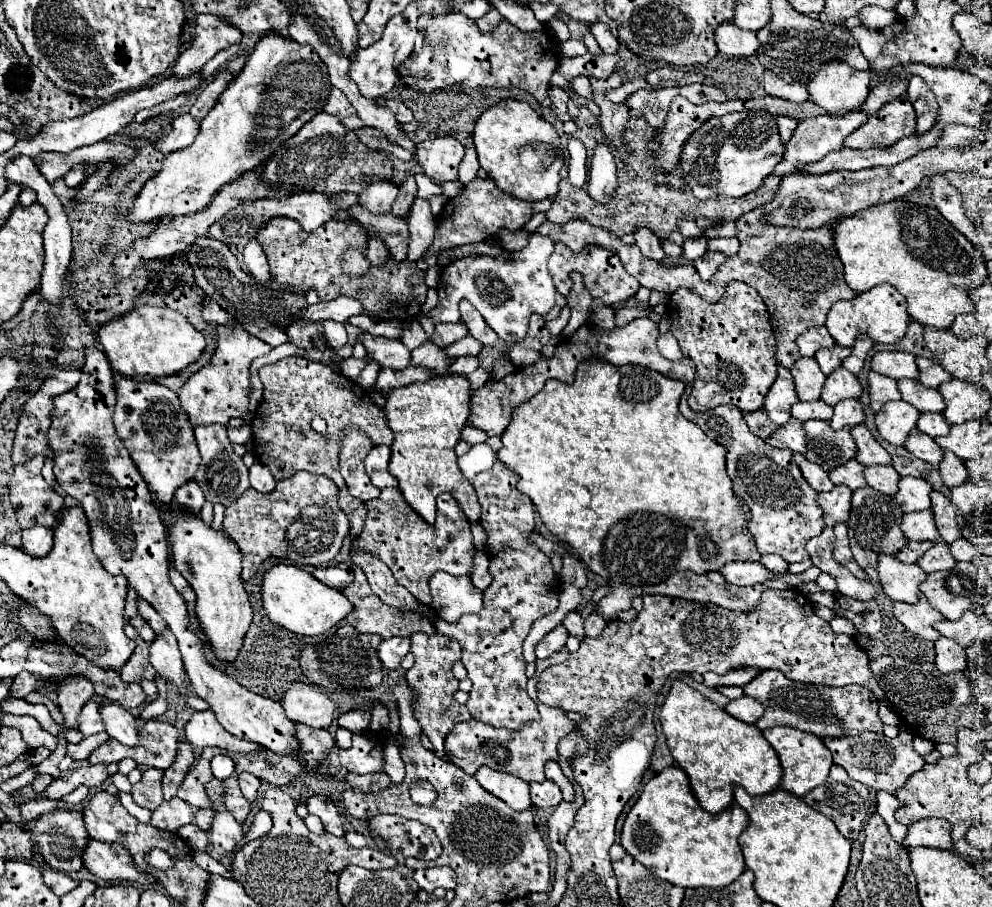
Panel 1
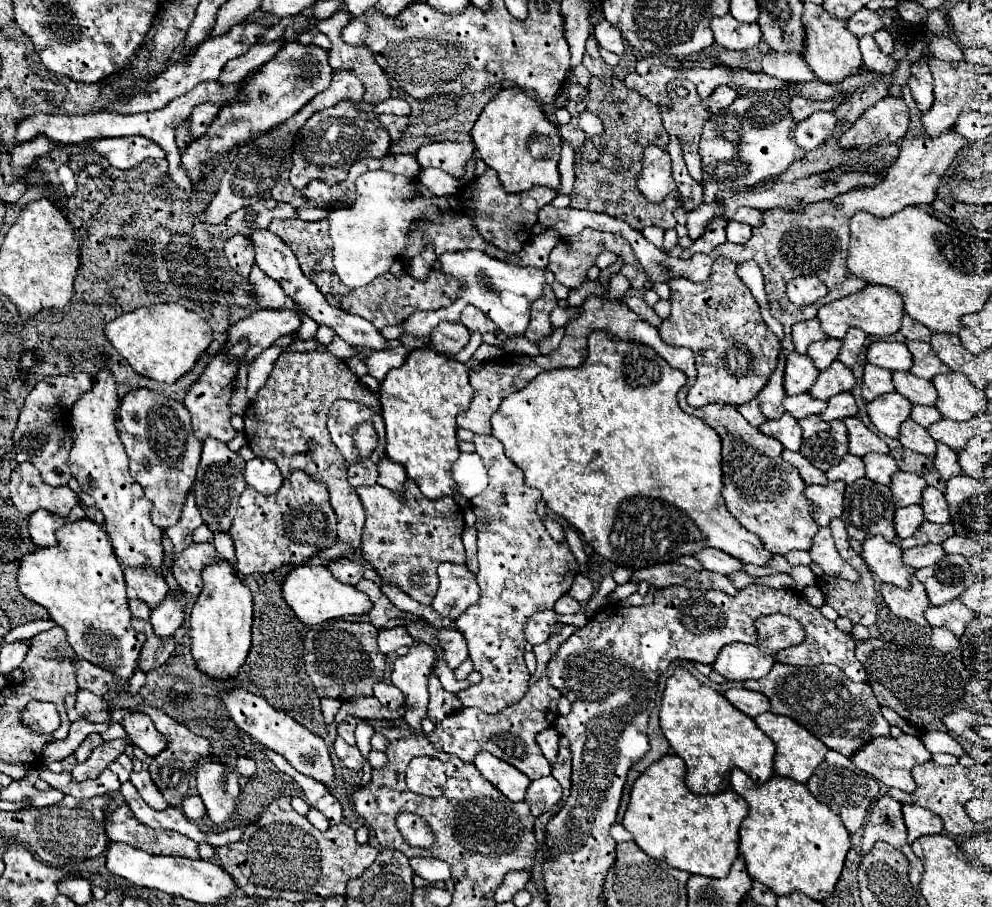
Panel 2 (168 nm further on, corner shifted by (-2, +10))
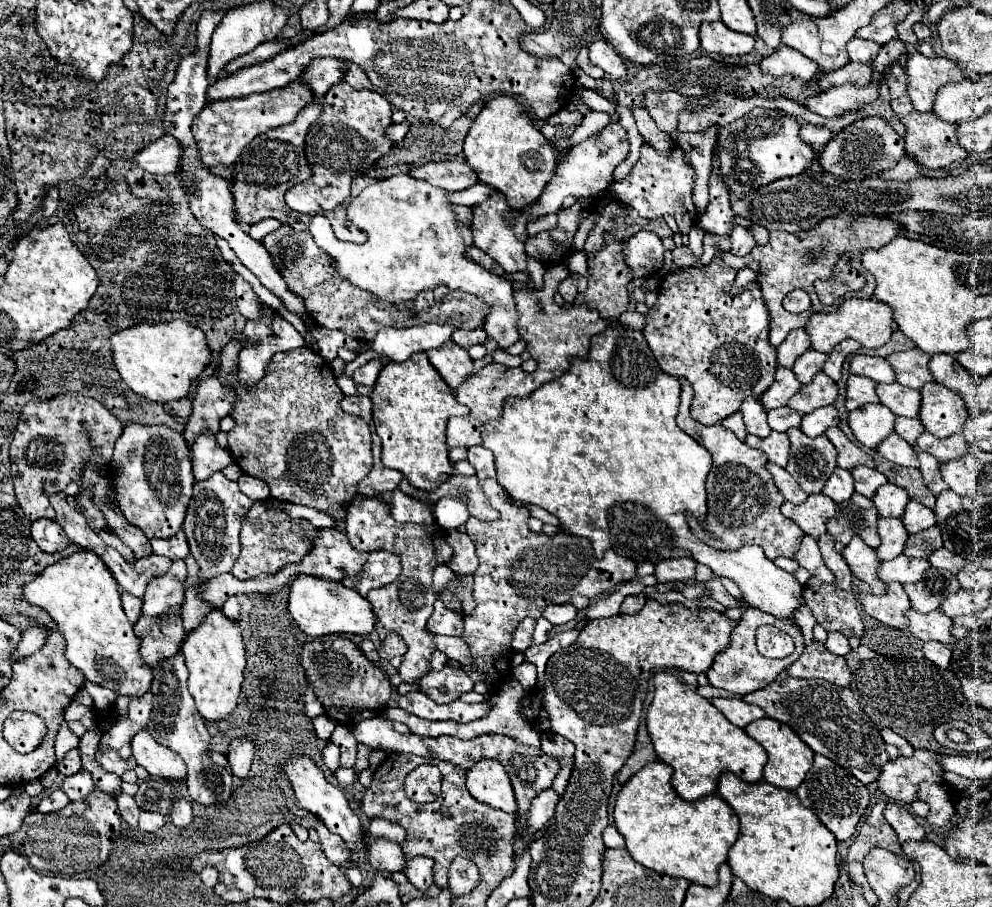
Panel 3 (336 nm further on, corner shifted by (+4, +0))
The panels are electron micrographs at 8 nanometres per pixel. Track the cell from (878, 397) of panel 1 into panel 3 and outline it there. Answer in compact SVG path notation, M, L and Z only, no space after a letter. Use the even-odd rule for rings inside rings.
M850 376L848 378L848 386L846 386L846 410L854 410L854 408L860 408L868 402L878 402L878 396L874 392L876 384L866 378L866 376Z

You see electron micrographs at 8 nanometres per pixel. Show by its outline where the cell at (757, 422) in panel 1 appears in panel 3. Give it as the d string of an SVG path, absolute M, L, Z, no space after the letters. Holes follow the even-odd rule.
M732 414L732 416L728 416L728 418L724 418L722 422L720 422L724 428L728 428L730 432L734 432L736 434L736 438L740 438L740 440L744 440L746 438L746 426L744 426L744 422L742 422L742 414Z

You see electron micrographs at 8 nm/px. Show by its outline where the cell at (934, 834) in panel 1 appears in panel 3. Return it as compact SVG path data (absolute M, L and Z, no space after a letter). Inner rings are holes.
M896 802L886 804L884 818L894 828L894 832L898 834L900 844L906 840L924 840L924 836L926 836L924 828L916 822L916 818L910 814L910 810L896 804Z

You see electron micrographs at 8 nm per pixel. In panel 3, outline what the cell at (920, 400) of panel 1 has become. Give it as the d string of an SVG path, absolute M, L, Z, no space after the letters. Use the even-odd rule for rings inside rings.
M898 382L892 384L876 384L876 394L880 404L886 404L896 416L914 418L920 410L920 392L906 388Z

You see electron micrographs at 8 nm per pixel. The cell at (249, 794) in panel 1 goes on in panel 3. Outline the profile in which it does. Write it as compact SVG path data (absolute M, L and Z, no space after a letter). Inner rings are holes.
M250 738L234 740L228 746L228 762L230 762L230 770L234 776L246 778L246 774L250 772L252 758L254 758L254 742Z

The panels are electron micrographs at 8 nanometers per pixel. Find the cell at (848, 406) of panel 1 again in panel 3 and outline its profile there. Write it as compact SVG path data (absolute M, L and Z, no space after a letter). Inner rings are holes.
M830 404L830 406L822 406L820 410L814 410L810 414L804 414L802 416L802 424L800 424L800 430L810 436L810 438L816 438L820 434L826 432L826 428L830 426L838 426L838 412L836 408Z

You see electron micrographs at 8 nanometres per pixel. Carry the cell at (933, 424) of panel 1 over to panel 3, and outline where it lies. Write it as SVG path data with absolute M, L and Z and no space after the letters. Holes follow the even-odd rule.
M896 418L894 420L894 432L906 440L908 444L914 444L916 438L924 432L924 426L918 418Z

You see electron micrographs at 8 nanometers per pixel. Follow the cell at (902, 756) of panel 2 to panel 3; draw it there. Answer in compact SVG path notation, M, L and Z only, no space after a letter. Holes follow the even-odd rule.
M914 750L914 756L910 758L904 758L904 756L898 756L894 762L888 762L884 768L882 768L882 774L878 776L878 790L888 796L890 800L894 802L900 802L900 804L912 804L918 800L918 786L922 782L944 782L942 774L944 774L944 768L938 764L938 758L940 754L938 752L932 752L932 750Z

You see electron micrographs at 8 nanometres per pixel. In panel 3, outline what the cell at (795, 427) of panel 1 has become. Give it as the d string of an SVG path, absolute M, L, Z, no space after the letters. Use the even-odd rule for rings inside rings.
M772 432L768 438L758 438L758 436L746 436L744 440L748 446L758 448L766 454L768 462L778 464L778 466L786 466L788 462L788 452L790 452L790 440L786 438L786 434L782 432Z

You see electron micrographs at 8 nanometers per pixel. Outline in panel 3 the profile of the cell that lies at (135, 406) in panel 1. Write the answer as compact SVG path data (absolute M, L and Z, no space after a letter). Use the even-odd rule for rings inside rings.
M128 424L122 432L122 438L116 440L114 458L112 458L110 466L112 466L112 476L116 480L118 506L132 526L138 526L146 538L170 538L182 528L186 508L188 508L188 502L192 496L192 486L194 486L190 450L188 450L182 434L176 434L168 426Z

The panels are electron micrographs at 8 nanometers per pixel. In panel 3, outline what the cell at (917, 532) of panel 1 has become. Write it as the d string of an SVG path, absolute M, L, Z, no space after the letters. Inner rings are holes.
M878 518L878 534L882 542L876 548L876 556L880 560L894 560L898 554L902 554L908 532L904 530L900 518Z

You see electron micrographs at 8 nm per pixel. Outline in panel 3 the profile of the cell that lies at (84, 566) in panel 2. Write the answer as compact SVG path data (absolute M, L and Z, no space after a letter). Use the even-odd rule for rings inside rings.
M82 550L78 554L72 554L52 566L48 566L42 574L38 574L32 582L24 586L24 596L30 604L44 608L52 620L56 622L58 630L66 638L66 658L70 664L74 664L78 670L84 672L86 680L110 688L112 692L120 696L144 696L150 690L152 682L152 670L142 662L140 650L140 638L134 634L132 624L128 622L118 594L118 584L114 576L110 574L108 566L102 562L100 556L96 556L90 550Z

